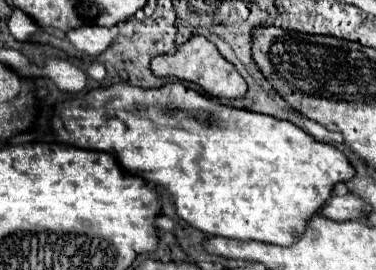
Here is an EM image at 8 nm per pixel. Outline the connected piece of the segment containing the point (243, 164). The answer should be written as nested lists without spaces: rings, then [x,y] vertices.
[[[113,84],[109,88],[99,88],[99,90],[91,90],[89,94],[81,96],[81,98],[71,98],[63,104],[59,104],[53,112],[53,120],[51,120],[51,134],[55,136],[55,140],[59,144],[71,144],[77,148],[85,148],[85,150],[99,150],[99,152],[109,152],[117,158],[117,162],[129,172],[129,174],[137,174],[141,176],[145,182],[165,188],[171,196],[173,202],[177,206],[177,216],[181,220],[185,220],[187,224],[191,224],[197,230],[203,230],[209,236],[223,236],[223,238],[235,238],[235,240],[257,240],[257,242],[267,242],[267,244],[277,244],[277,246],[291,246],[295,244],[301,234],[305,232],[307,222],[319,214],[319,210],[329,202],[329,198],[333,196],[333,188],[339,182],[349,182],[355,176],[355,168],[349,164],[347,156],[337,150],[331,144],[323,144],[313,140],[313,136],[309,136],[307,132],[303,132],[299,126],[273,118],[273,116],[265,116],[265,114],[257,114],[257,112],[249,112],[243,108],[233,108],[233,106],[223,106],[221,102],[201,96],[199,92],[185,88],[183,84],[165,84],[159,88],[137,88],[137,86],[129,86],[129,84]]]

